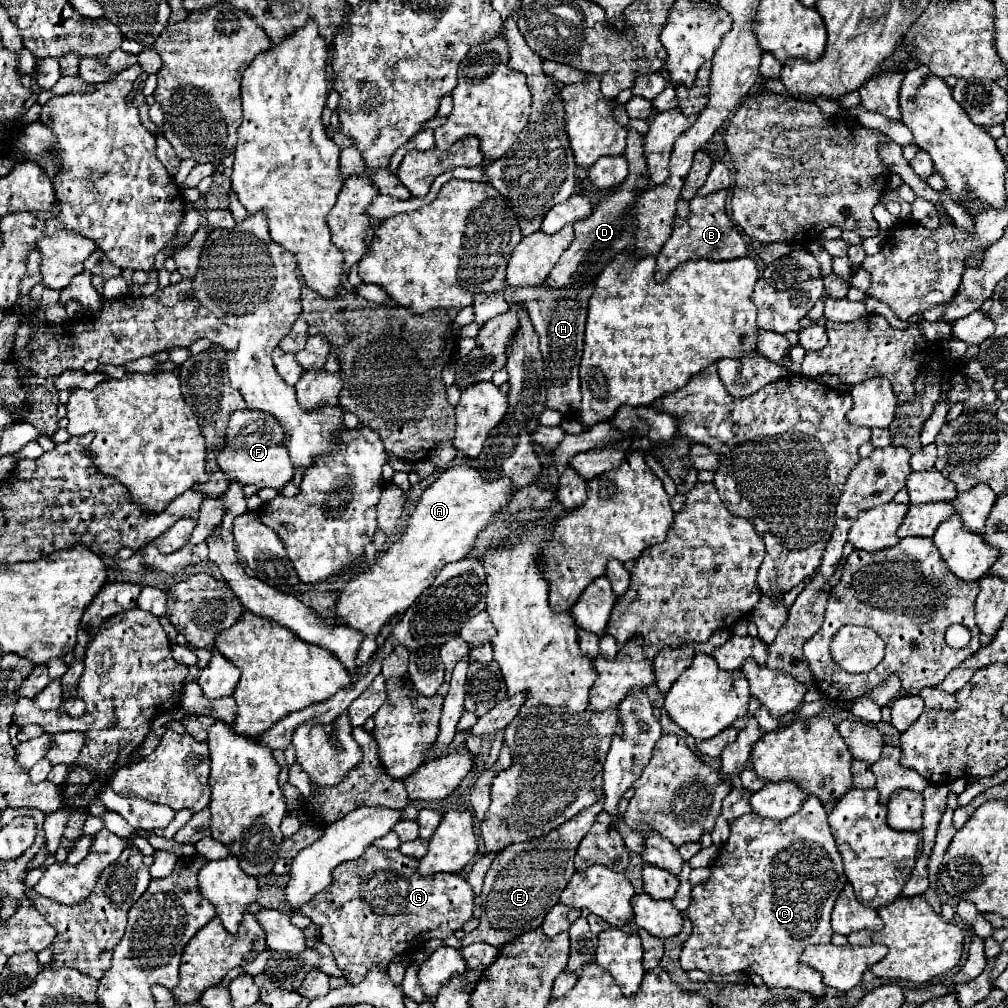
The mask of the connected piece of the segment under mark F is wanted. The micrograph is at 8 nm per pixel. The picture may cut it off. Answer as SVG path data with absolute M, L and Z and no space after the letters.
M234 411L230 413L230 421L226 427L224 445L218 449L218 465L230 477L232 483L238 485L256 485L282 489L294 477L294 467L288 459L288 451L282 445L282 427L270 415L262 411Z

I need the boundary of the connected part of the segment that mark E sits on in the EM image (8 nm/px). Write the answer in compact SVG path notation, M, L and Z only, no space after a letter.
M602 771L596 773L592 783L594 783L594 791L598 793L598 801L592 807L586 807L568 823L556 827L548 835L536 837L526 843L516 843L496 855L484 877L484 887L480 893L482 899L480 923L474 931L462 937L462 947L476 941L484 941L500 947L504 943L510 943L524 931L532 931L542 925L546 913L558 903L560 891L568 885L568 879L574 875L574 853L578 843L596 823L596 815L604 809Z

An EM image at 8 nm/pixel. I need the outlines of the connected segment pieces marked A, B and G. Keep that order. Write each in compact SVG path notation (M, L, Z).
M466 463L446 469L422 493L400 541L392 543L392 547L388 547L366 573L352 579L340 591L336 617L358 631L364 631L364 641L356 657L358 665L364 665L378 649L376 635L380 629L392 617L402 615L448 563L464 559L472 551L482 529L494 521L498 511L506 509L512 497L514 491L510 477L488 481L478 469Z
M720 189L706 197L696 195L690 201L690 217L674 221L672 235L666 241L666 245L662 245L662 251L656 257L654 279L658 283L662 283L676 265L680 265L682 261L688 261L688 259L706 257L706 259L724 261L724 259L736 259L736 257L746 255L746 243L744 243L742 235L738 233L738 229L732 225L730 217L726 215L726 195L728 195L726 189Z
M370 845L360 859L340 863L336 871L332 871L332 883L298 911L310 917L312 923L320 929L320 939L332 949L332 955L338 967L344 971L348 983L358 985L372 967L388 969L396 955L406 955L414 949L420 949L434 937L452 937L472 917L474 893L466 879L462 879L458 873L436 873L430 877L420 877L416 867L418 859L402 855L398 849L386 851Z

